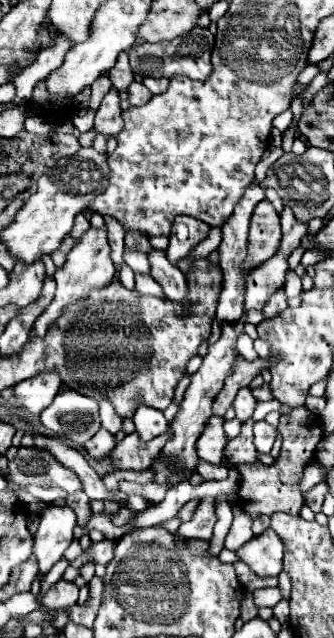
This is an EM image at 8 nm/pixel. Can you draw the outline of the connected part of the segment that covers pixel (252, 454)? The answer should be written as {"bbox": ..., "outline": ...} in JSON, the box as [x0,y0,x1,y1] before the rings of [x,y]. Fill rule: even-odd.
{"bbox":[225,419,257,467],"outline":[[[248,419],[241,429],[241,435],[231,439],[225,447],[225,457],[235,467],[257,461],[257,449],[253,444],[253,425],[253,419]]]}

